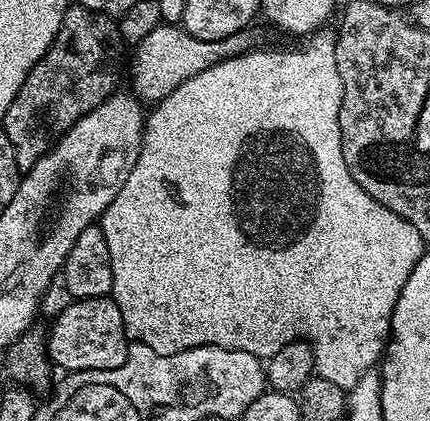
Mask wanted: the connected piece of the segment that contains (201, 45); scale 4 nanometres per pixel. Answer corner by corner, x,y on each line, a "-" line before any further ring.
161,24
149,32
144,40
134,45
133,60
131,62
130,59
129,62
133,84
132,93
142,103
158,104
185,80
199,75
206,68
211,68
226,59
248,53
255,44
250,34
248,29
238,30
238,32
231,33
219,40
205,41
197,40
196,37
180,27

